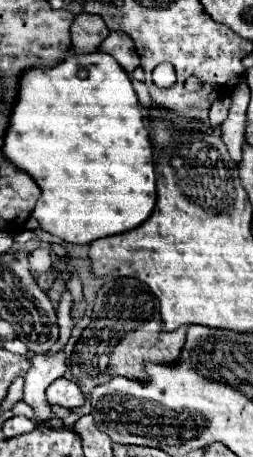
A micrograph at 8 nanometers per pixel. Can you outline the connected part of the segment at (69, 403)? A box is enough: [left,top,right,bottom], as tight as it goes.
[46,377,86,409]

